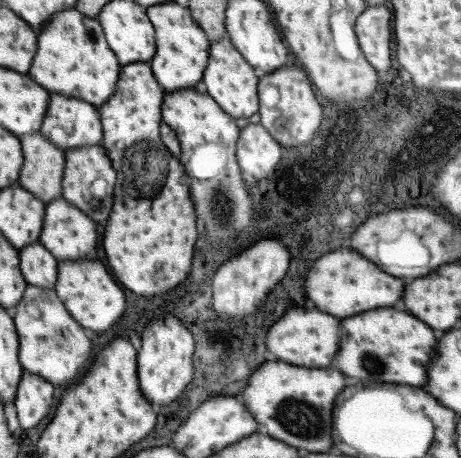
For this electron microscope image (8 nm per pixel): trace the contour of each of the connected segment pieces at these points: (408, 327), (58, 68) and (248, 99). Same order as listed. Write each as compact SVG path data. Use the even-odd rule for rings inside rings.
M375 308L341 320L341 346L335 368L349 378L421 386L433 358L433 330L411 314L393 308Z
M71 7L53 13L41 30L26 74L49 93L81 98L97 108L103 105L115 90L120 64L104 39L101 25Z
M224 37L222 40L209 45L209 56L202 72L200 86L220 107L225 114L235 118L249 118L258 110L256 86L258 78L253 67L233 48L233 45Z

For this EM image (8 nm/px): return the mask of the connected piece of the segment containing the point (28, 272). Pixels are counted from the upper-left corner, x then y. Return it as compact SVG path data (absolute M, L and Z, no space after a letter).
M38 241L18 250L20 273L27 285L53 288L56 273L56 258Z

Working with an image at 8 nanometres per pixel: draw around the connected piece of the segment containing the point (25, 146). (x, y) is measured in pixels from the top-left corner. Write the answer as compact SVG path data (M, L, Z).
M40 131L24 134L18 140L23 164L17 182L44 204L61 197L64 151L52 145Z

